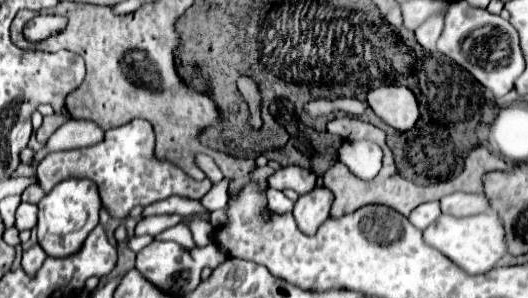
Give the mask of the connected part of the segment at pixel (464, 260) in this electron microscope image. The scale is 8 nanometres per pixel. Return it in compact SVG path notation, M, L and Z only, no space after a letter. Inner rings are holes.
M496 212L466 216L466 218L454 218L442 214L436 224L430 224L430 228L424 230L424 240L438 248L444 256L448 256L454 264L458 264L468 274L486 274L490 272L498 260L508 252L506 240L504 240L504 228L502 220Z

